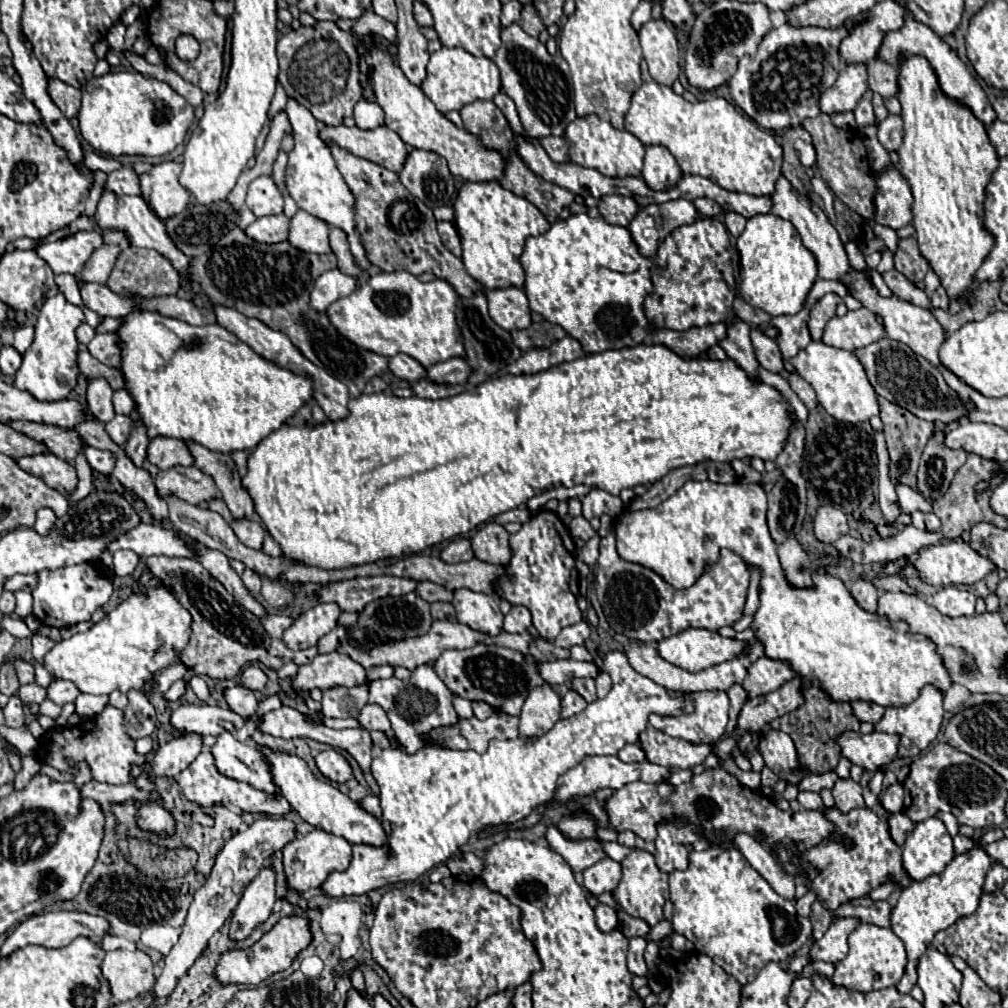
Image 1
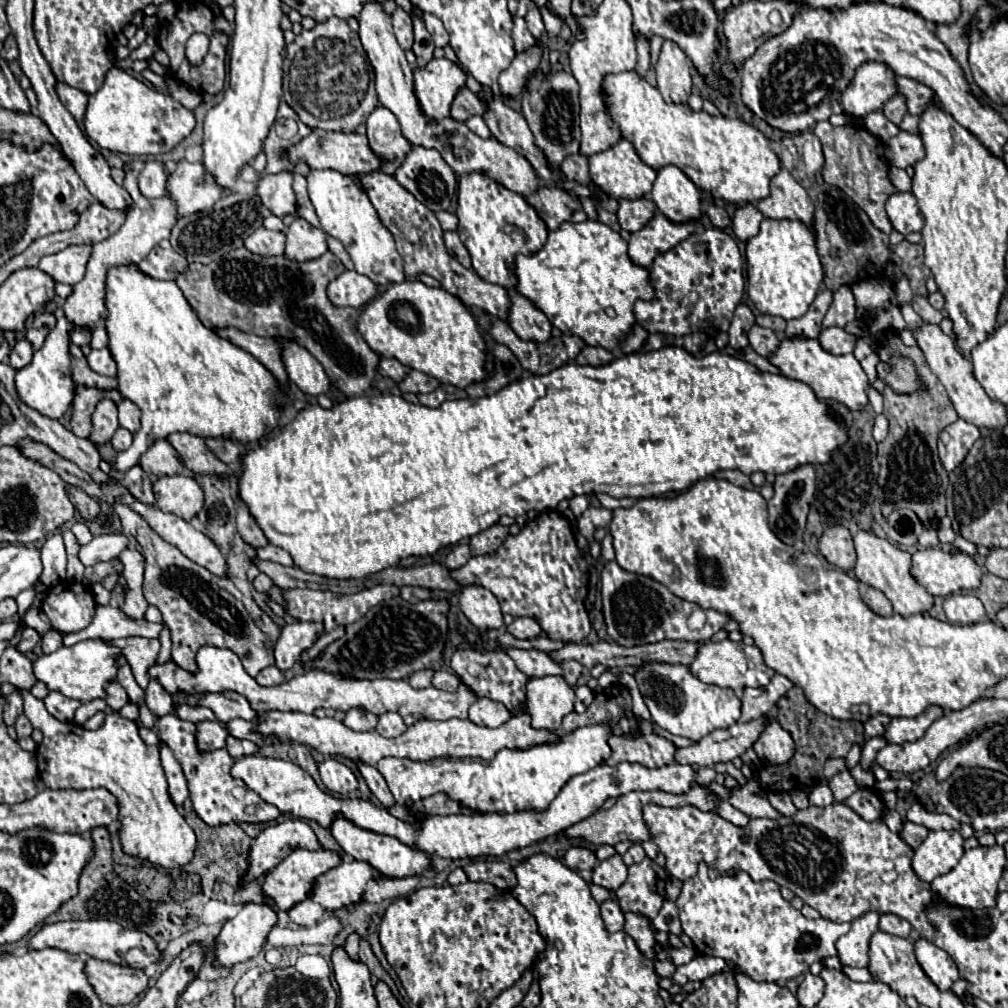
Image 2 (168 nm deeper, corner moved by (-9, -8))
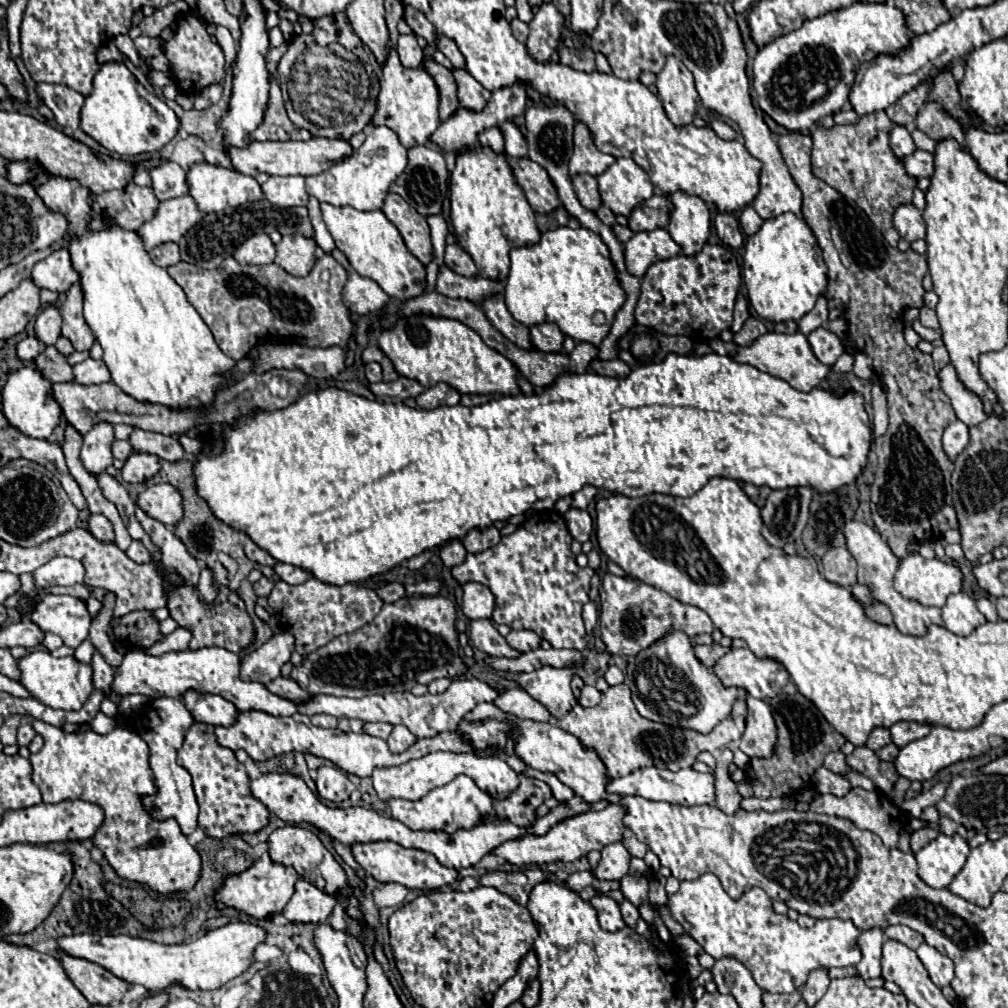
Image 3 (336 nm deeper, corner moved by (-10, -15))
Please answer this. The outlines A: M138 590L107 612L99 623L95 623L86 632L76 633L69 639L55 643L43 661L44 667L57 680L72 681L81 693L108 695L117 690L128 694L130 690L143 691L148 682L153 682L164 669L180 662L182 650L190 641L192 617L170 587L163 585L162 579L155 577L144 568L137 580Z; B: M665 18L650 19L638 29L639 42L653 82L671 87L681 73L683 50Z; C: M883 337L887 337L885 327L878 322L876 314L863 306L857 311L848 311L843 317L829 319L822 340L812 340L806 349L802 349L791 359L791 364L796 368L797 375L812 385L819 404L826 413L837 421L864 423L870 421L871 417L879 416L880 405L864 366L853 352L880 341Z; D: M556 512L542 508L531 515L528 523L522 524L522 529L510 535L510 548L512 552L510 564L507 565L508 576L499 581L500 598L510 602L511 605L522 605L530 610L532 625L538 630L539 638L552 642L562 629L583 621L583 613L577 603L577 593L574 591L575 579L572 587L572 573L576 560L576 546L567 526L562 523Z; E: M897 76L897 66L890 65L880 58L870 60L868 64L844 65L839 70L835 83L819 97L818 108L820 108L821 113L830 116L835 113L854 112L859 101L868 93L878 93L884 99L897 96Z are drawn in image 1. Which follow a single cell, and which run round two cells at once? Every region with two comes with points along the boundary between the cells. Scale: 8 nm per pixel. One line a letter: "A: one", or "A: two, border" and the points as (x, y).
A: one
B: one
C: two, border (820, 340), (836, 346), (852, 352)
D: one
E: two, border (866, 64), (867, 78), (869, 92)

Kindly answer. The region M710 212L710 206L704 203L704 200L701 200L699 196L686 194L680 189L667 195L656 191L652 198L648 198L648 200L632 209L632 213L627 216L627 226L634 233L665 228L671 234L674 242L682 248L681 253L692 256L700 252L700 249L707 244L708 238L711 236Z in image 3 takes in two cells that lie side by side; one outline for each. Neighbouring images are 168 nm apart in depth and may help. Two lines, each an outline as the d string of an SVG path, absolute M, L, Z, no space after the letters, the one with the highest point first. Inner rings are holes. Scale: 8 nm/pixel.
M677 189L665 195L673 207L665 230L682 248L681 253L692 256L700 252L711 236L711 208L699 196Z
M656 191L652 198L648 198L648 200L632 209L632 213L627 216L627 226L634 233L665 228L668 225L672 208L665 195Z

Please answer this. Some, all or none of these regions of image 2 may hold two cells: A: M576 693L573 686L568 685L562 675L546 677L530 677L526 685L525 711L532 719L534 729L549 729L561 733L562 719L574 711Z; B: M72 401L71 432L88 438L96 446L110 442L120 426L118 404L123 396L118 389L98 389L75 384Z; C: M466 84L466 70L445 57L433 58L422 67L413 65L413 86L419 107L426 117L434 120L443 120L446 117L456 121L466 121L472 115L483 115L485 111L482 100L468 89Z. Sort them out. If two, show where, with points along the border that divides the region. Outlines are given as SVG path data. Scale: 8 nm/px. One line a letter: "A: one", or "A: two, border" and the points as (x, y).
A: one
B: two, border (117, 405), (109, 398), (104, 397), (94, 407), (91, 413), (88, 437)
C: two, border (464, 86), (454, 95), (450, 102), (450, 115)

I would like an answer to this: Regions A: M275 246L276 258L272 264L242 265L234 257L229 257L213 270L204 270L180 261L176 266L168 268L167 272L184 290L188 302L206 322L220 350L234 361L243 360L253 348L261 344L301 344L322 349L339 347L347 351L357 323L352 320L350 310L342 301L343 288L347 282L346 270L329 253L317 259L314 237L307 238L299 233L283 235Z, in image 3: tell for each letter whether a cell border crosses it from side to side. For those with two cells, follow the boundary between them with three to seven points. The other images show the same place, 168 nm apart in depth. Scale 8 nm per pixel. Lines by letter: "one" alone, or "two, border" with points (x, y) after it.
A: two, border (317, 259), (305, 276), (291, 275), (283, 267), (274, 263)

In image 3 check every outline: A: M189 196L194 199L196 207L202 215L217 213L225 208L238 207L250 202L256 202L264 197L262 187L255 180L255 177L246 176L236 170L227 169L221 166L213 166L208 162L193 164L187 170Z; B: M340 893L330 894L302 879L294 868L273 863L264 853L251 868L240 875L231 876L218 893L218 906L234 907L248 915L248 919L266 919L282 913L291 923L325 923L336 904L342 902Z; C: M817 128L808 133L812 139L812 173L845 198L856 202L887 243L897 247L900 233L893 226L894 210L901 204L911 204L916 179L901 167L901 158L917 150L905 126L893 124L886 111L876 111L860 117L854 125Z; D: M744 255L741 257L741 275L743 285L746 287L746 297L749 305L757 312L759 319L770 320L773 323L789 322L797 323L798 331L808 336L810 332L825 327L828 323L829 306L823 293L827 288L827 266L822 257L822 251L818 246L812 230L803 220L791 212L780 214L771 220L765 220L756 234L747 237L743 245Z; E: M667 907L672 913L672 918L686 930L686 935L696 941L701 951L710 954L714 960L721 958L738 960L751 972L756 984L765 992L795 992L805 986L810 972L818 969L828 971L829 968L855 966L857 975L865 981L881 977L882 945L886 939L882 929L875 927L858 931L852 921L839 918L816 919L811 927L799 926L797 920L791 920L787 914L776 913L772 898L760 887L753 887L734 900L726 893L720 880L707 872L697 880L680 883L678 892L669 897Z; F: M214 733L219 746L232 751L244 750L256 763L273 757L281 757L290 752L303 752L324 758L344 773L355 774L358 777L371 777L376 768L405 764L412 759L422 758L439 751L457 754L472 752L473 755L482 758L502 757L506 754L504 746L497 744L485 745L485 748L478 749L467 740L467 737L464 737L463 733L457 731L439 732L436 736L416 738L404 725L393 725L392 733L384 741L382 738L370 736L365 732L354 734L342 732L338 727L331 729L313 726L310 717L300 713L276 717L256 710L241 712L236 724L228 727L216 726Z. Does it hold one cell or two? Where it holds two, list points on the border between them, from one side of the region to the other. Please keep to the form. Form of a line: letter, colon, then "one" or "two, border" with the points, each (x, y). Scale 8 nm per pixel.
A: one
B: two, border (301, 879), (294, 885), (295, 890), (283, 907), (282, 912)
C: two, border (893, 124), (889, 129), (888, 143), (893, 153), (900, 159)
D: two, border (822, 295), (811, 309), (797, 323)
E: two, border (860, 931), (854, 943), (860, 953), (860, 958), (855, 965)
F: two, border (417, 739), (399, 753), (392, 752), (386, 741)

